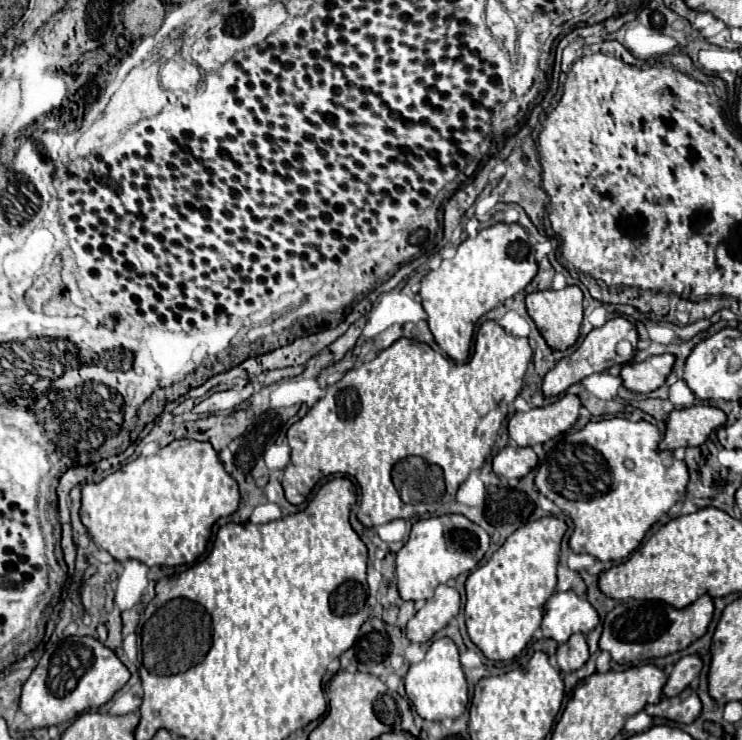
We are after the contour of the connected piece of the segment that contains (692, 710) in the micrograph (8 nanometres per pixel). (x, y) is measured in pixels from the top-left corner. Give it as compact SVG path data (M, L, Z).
M693 687L685 689L677 697L663 697L657 705L647 705L645 713L659 719L679 721L679 723L693 723L701 713L701 701Z

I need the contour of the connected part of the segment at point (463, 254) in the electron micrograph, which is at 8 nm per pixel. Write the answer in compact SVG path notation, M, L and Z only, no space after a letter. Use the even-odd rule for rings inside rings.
M497 223L479 231L475 239L465 239L451 259L443 259L441 267L427 273L421 281L419 295L435 343L453 361L467 361L477 319L523 291L535 273L535 253L529 245L527 231L517 223Z

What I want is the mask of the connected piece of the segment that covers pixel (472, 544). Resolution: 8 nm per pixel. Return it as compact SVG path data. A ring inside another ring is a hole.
M441 515L421 519L411 527L409 541L399 549L395 559L397 589L403 601L419 601L433 597L437 585L473 571L489 547L489 535L463 515Z

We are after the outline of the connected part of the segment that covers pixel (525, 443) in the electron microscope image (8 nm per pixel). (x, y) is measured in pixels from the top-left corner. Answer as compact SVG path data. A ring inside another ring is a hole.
M563 395L551 405L535 407L525 413L515 413L509 419L509 437L519 447L533 447L537 443L545 443L567 429L577 421L579 415L579 399L575 395Z

